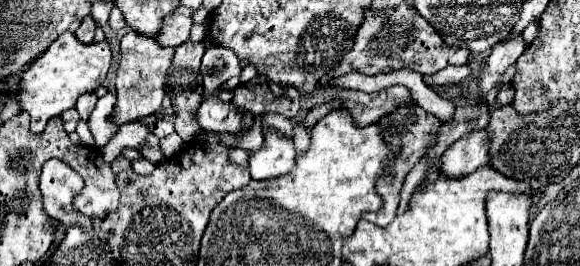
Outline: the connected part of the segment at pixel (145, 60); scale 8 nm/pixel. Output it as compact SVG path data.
M130 31L120 41L120 63L116 73L116 91L118 103L114 113L114 123L122 125L156 113L164 99L164 85L166 85L166 71L172 63L174 49L160 47L150 37L138 37L136 31Z

